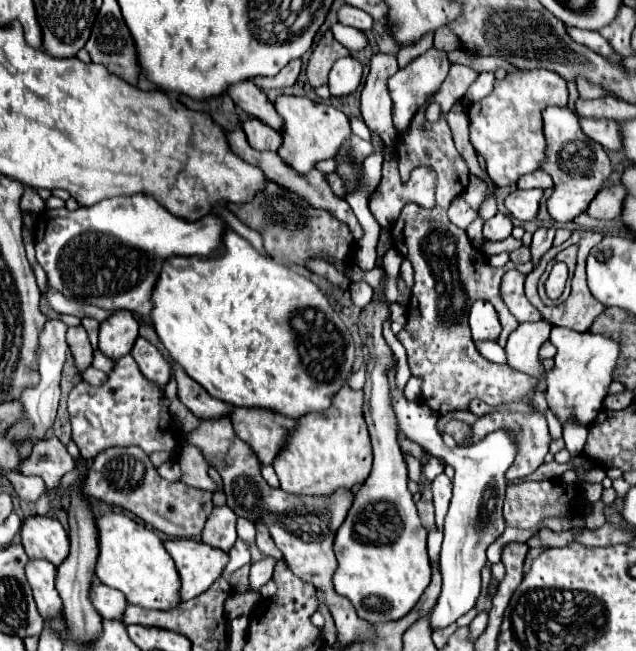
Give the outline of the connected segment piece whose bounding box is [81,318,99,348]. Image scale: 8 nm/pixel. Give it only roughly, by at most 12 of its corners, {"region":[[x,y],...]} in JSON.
{"region":[[83,318],[81,326],[87,330],[91,346],[97,348],[97,328],[95,318]]}

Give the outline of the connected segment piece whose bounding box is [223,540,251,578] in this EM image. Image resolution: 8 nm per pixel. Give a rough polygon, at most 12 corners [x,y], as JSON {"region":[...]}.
{"region":[[237,540],[229,550],[229,562],[223,576],[251,562],[249,546]]}

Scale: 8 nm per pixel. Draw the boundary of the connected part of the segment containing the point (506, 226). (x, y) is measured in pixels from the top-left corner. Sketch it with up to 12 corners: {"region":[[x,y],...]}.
{"region":[[495,214],[483,226],[487,240],[505,240],[513,224],[509,216]]}

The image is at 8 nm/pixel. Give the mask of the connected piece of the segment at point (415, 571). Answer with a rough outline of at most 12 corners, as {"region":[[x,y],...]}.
{"region":[[375,298],[369,478],[337,530],[333,586],[367,622],[403,618],[431,582],[407,488]]}

